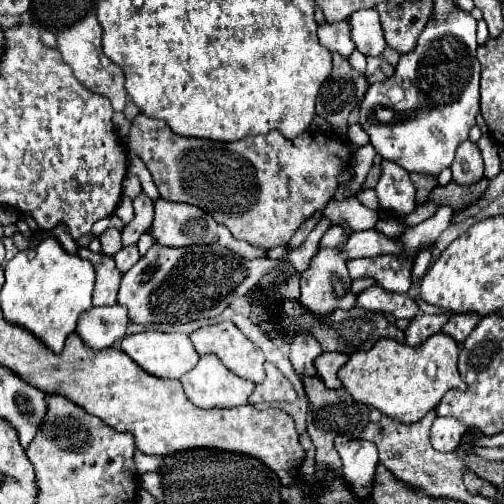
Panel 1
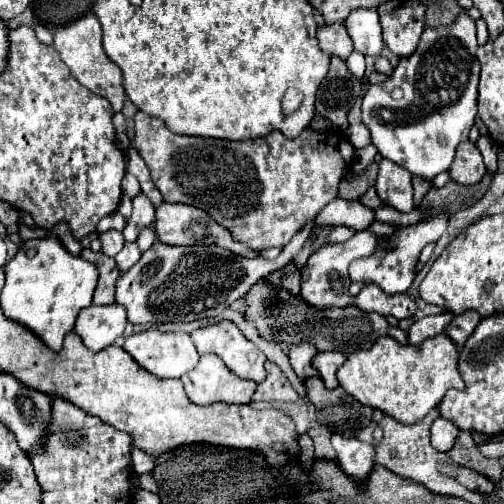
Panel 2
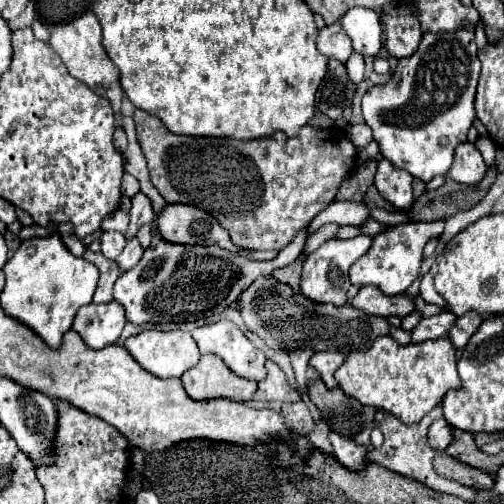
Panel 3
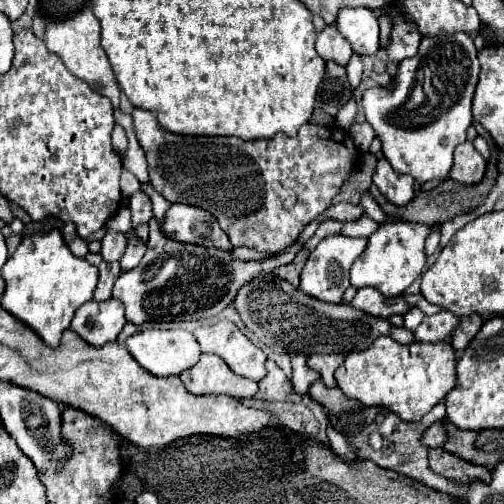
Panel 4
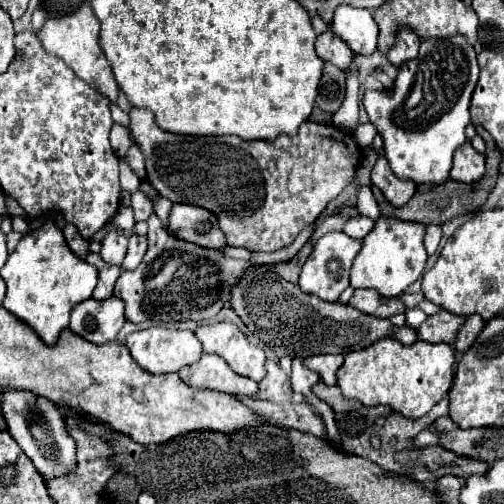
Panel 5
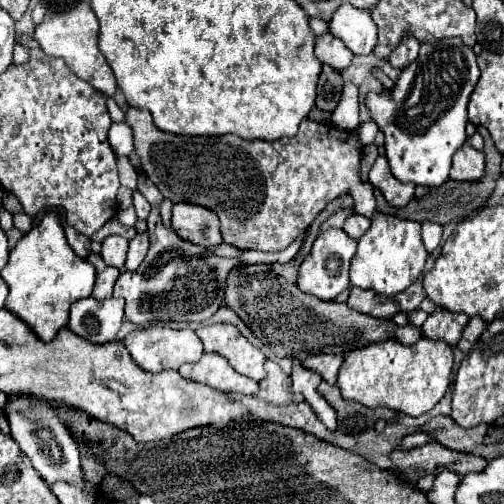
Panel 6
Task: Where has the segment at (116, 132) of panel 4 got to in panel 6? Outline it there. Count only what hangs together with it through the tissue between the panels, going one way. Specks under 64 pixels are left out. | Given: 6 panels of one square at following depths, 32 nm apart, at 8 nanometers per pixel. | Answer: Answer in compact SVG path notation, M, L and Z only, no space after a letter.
M114 122L108 130L108 140L116 156L128 156L134 150L134 132L126 122Z

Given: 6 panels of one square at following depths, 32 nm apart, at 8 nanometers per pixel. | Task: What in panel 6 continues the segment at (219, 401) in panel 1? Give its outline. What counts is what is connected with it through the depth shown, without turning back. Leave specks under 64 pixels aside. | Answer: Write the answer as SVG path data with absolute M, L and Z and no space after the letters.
M204 354L198 362L182 364L178 372L184 378L208 384L220 392L240 392L240 394L258 392L258 382L234 372L228 360L220 354Z

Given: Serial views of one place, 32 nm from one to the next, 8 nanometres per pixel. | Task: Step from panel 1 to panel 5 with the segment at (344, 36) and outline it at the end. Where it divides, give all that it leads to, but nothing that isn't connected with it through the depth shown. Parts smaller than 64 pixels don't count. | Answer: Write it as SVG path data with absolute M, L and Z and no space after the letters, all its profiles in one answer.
M328 28L324 34L320 34L316 38L316 54L324 60L324 62L332 62L334 66L346 70L352 62L352 50L344 44L344 40L336 38L336 34Z

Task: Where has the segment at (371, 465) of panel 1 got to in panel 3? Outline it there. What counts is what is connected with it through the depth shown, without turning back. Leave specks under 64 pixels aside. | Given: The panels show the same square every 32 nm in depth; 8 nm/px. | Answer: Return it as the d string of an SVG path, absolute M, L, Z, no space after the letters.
M330 432L330 442L332 442L332 448L334 448L334 456L336 456L346 468L360 470L360 468L364 468L364 464L368 462L368 458L366 458L366 448L356 446L356 444L350 442L348 438Z

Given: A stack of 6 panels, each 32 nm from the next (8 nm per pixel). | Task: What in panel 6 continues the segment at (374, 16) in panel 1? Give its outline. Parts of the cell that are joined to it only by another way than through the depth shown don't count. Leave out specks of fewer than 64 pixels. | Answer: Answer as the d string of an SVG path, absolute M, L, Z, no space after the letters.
M342 4L332 20L330 34L340 38L352 54L370 54L376 46L376 24L368 10Z

